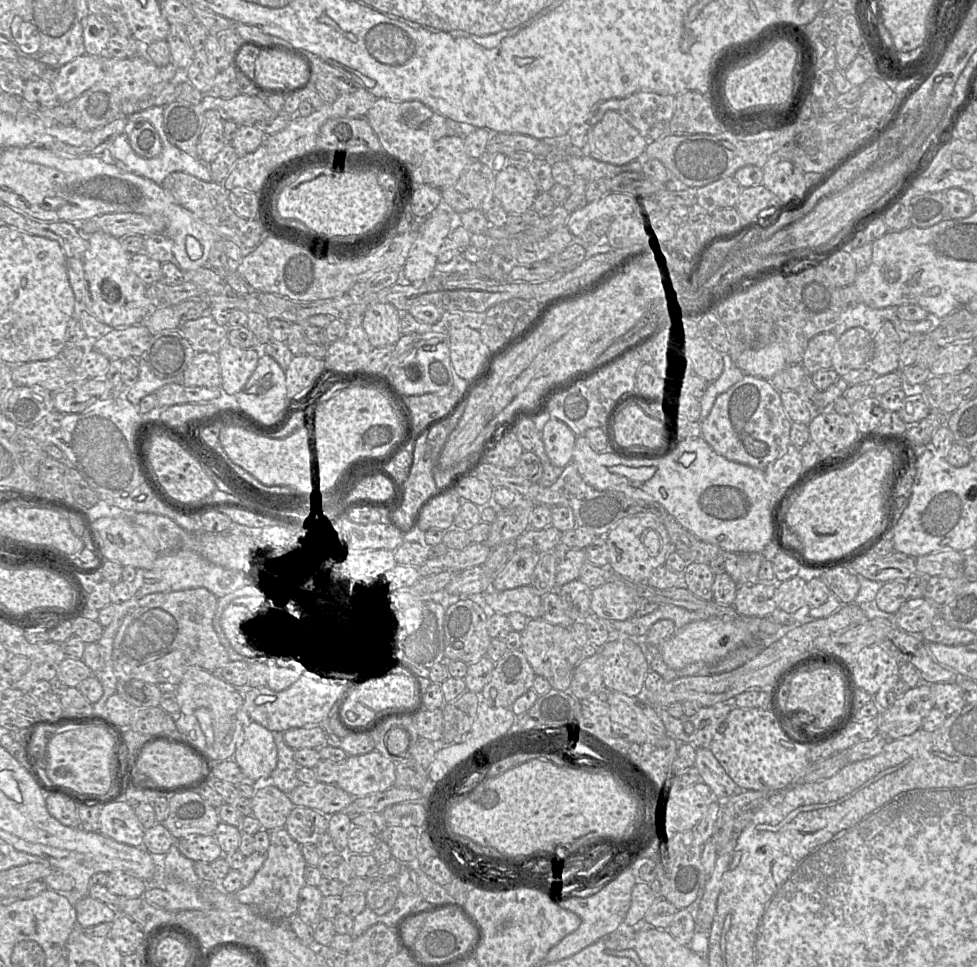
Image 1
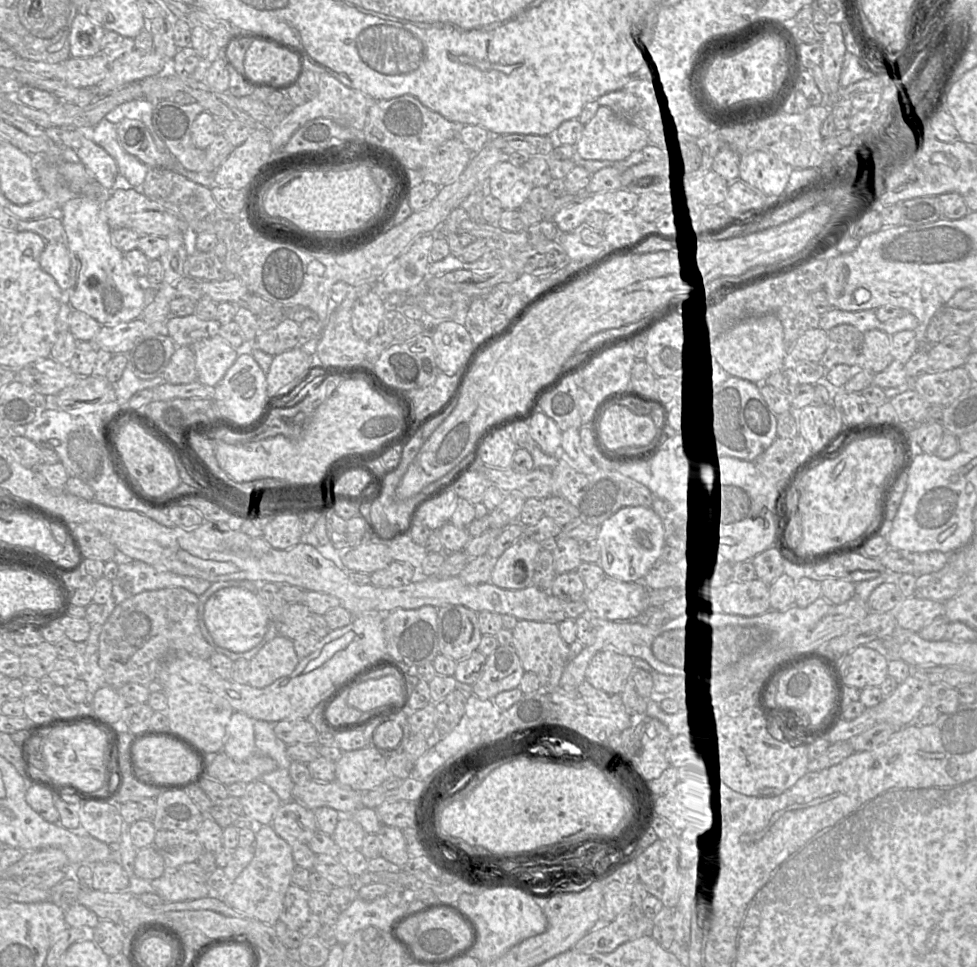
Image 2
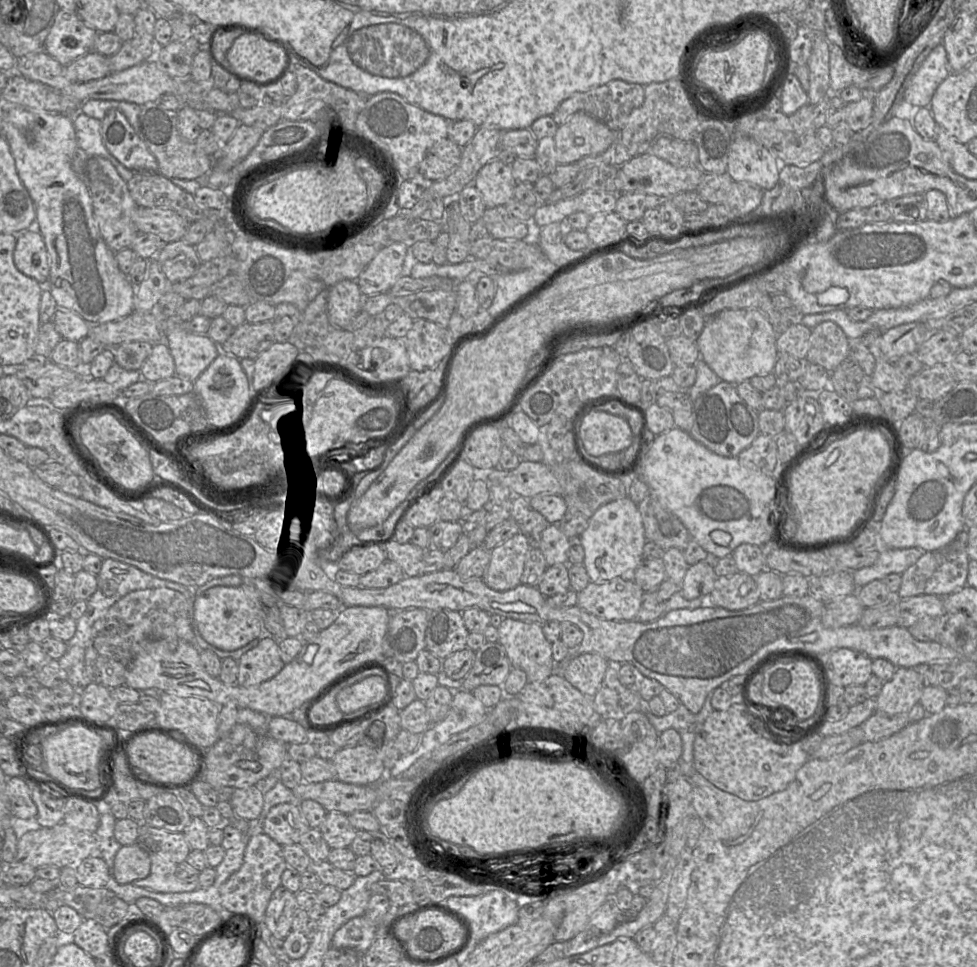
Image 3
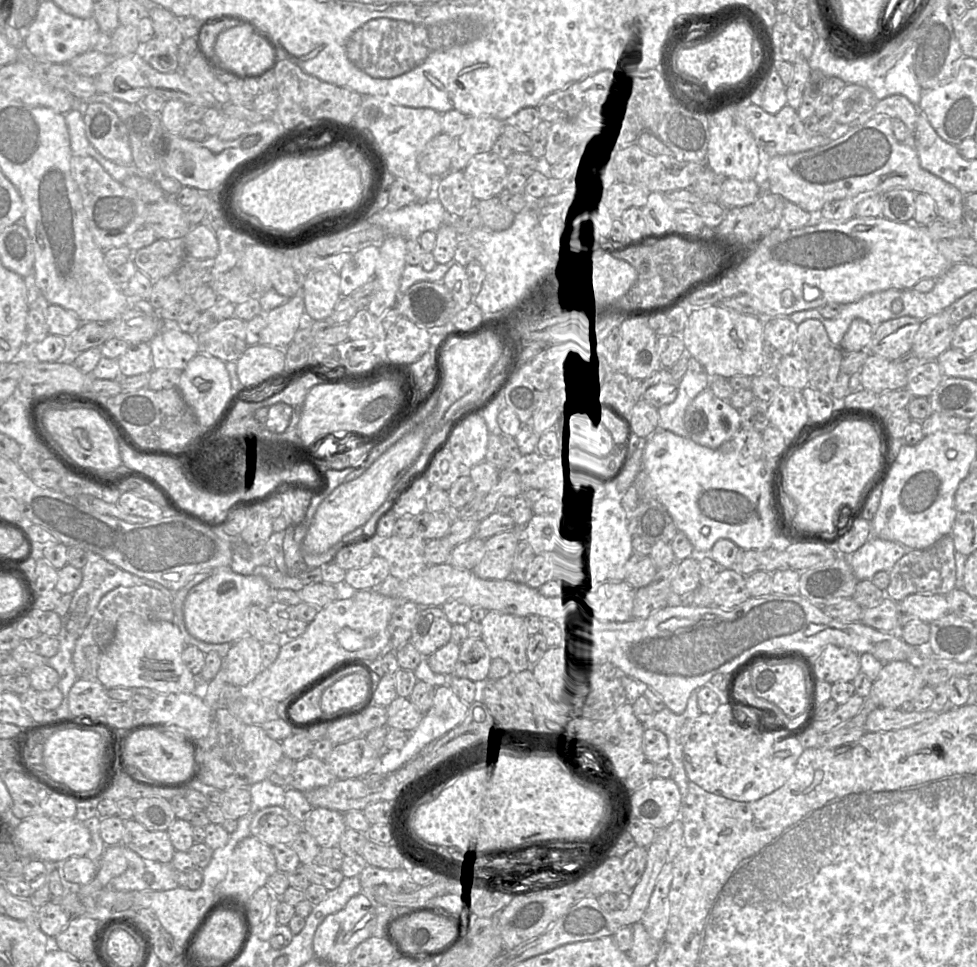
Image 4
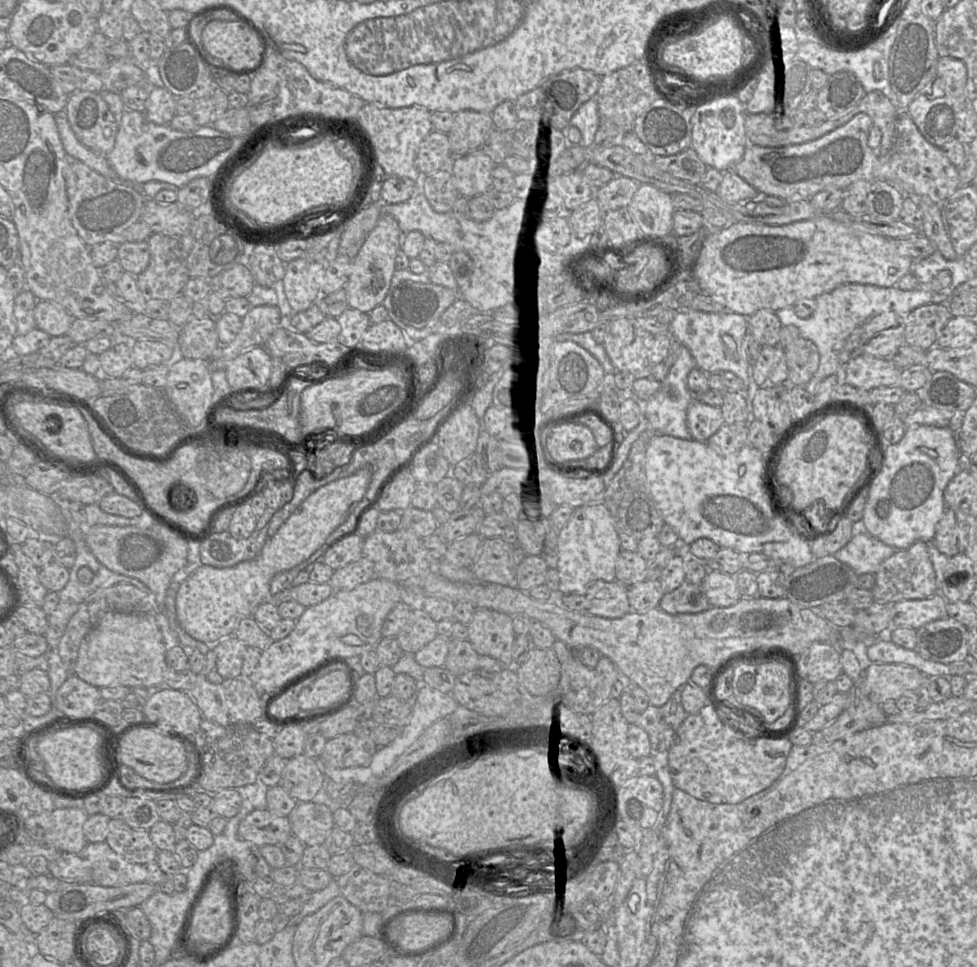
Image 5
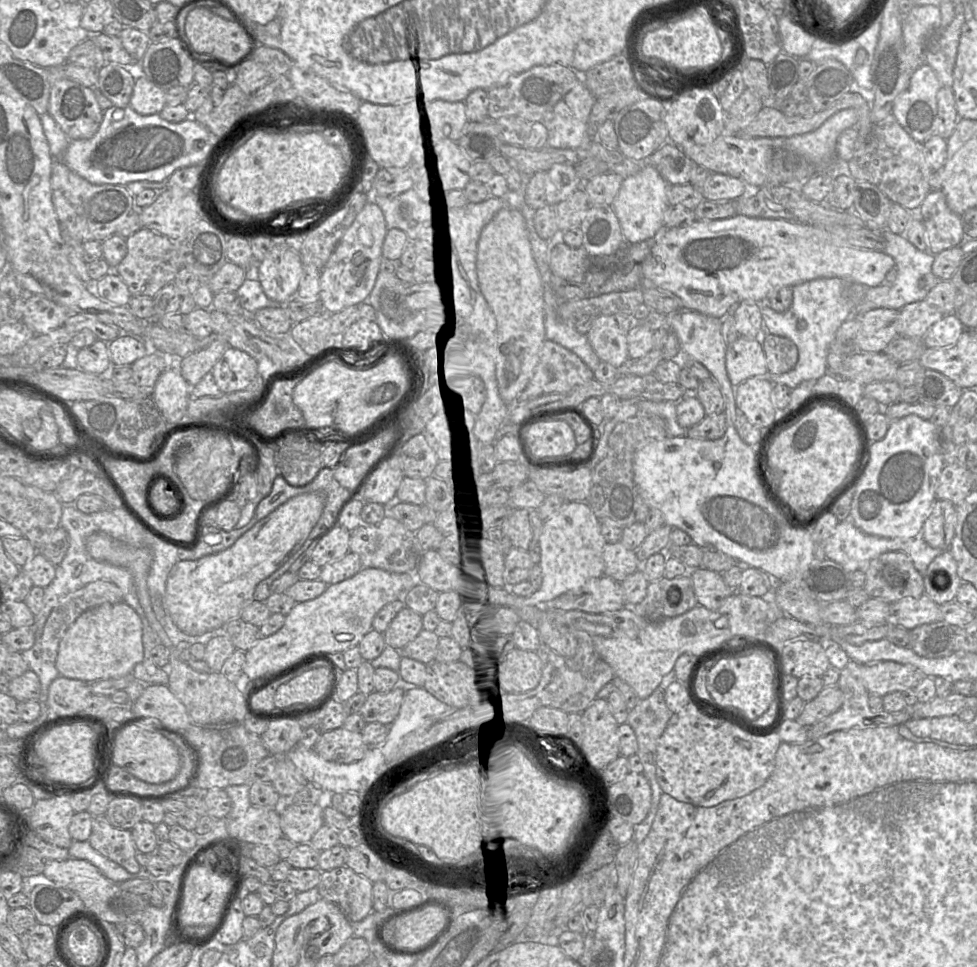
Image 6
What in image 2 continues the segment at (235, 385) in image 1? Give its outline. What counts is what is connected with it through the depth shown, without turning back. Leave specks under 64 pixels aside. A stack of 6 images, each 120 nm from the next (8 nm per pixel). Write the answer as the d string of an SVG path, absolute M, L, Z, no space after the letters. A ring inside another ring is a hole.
M219 335L202 339L191 346L195 356L197 380L215 387L233 365L239 351Z

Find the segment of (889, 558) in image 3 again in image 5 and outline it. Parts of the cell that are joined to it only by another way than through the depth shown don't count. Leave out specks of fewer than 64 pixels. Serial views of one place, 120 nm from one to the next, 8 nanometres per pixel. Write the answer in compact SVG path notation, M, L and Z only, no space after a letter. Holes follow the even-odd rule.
M858 532L843 548L834 553L834 557L860 575L876 573L881 563L897 550L867 532Z

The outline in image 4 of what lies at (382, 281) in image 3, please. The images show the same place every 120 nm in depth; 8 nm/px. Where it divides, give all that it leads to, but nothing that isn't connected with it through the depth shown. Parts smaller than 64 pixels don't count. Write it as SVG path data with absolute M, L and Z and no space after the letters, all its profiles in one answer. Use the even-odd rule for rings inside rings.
M378 246L365 247L344 265L339 273L342 297L347 297L374 278L379 254Z

